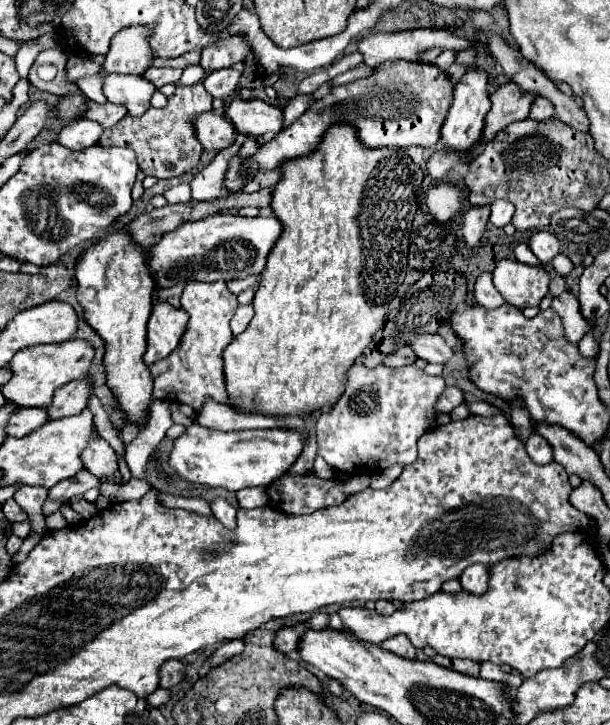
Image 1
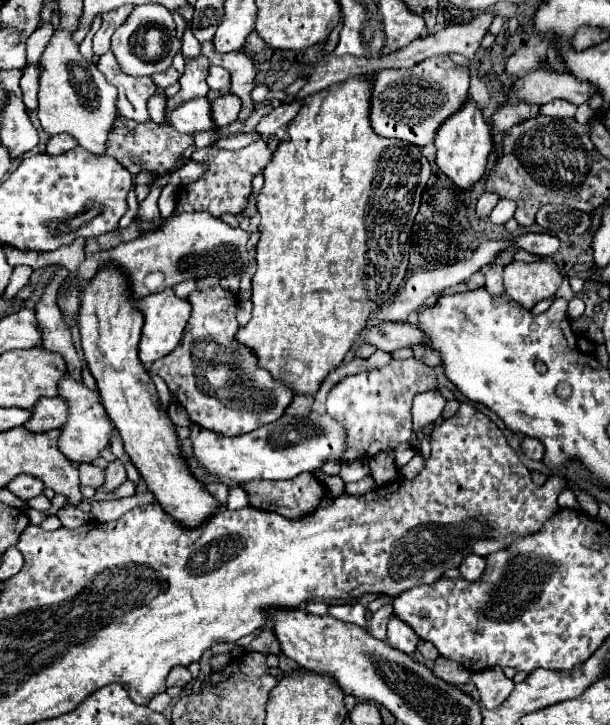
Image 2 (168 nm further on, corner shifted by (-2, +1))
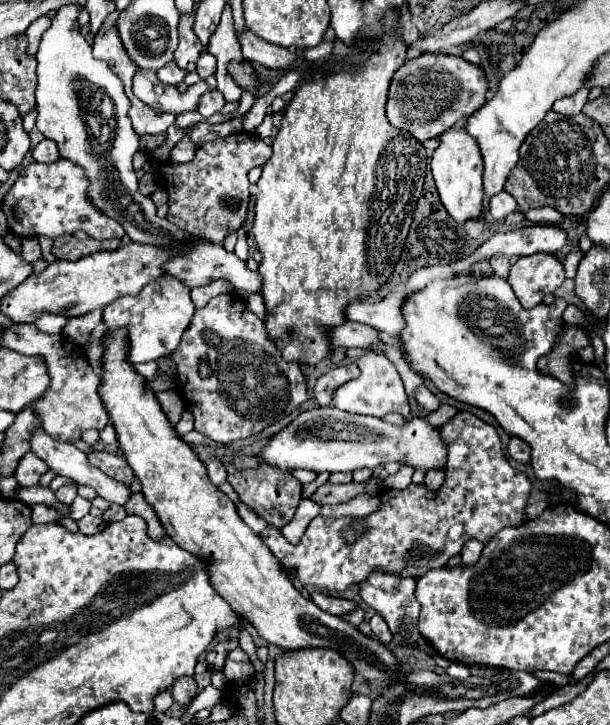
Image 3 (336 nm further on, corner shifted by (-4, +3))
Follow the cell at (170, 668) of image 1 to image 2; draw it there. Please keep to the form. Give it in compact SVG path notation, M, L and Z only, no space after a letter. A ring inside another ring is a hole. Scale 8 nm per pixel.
M176 666L176 668L170 670L170 674L168 674L168 678L166 678L166 686L168 686L168 688L172 688L172 686L184 686L184 684L188 684L190 680L192 680L190 670L188 670L186 666Z

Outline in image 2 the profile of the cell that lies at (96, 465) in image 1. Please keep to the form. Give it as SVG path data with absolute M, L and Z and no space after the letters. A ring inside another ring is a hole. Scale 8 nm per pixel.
M64 378L60 382L60 396L68 400L68 406L70 406L70 412L68 412L68 420L66 424L60 428L62 434L60 434L60 450L76 464L82 464L82 462L94 462L100 452L106 448L108 440L110 440L110 430L112 430L112 424L106 416L106 410L104 406L100 404L100 398L96 392L88 390L82 382L76 382L72 378Z

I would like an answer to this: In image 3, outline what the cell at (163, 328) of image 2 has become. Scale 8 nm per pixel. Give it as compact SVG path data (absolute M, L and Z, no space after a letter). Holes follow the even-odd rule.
M166 274L162 280L154 280L154 284L142 288L138 296L122 296L114 300L114 304L108 304L102 312L102 322L106 324L108 332L118 328L128 332L128 362L138 364L172 354L178 348L182 332L188 328L194 310L190 288L186 288L186 284L182 284L178 278Z

